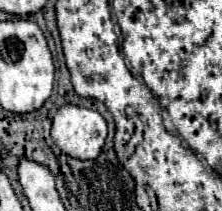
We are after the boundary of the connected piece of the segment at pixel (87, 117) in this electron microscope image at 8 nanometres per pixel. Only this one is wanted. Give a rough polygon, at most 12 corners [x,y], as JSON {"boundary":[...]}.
{"boundary":[[63,105],[51,137],[65,155],[95,159],[107,123],[93,109]]}

